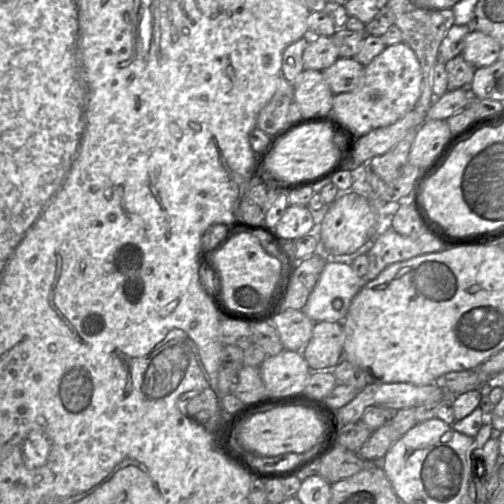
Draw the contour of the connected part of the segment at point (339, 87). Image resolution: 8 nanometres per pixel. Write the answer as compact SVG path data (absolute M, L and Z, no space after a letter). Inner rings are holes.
M339 57L330 67L322 72L335 95L355 89L361 81L363 71L364 66L354 57Z

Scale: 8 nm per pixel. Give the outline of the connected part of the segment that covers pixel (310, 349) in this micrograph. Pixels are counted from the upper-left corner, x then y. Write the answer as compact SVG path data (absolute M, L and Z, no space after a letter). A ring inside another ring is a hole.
M320 321L301 354L312 371L331 371L343 358L343 322Z

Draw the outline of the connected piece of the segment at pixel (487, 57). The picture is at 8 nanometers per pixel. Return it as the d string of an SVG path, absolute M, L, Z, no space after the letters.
M470 30L461 55L475 68L485 67L498 60L500 44L483 32Z

